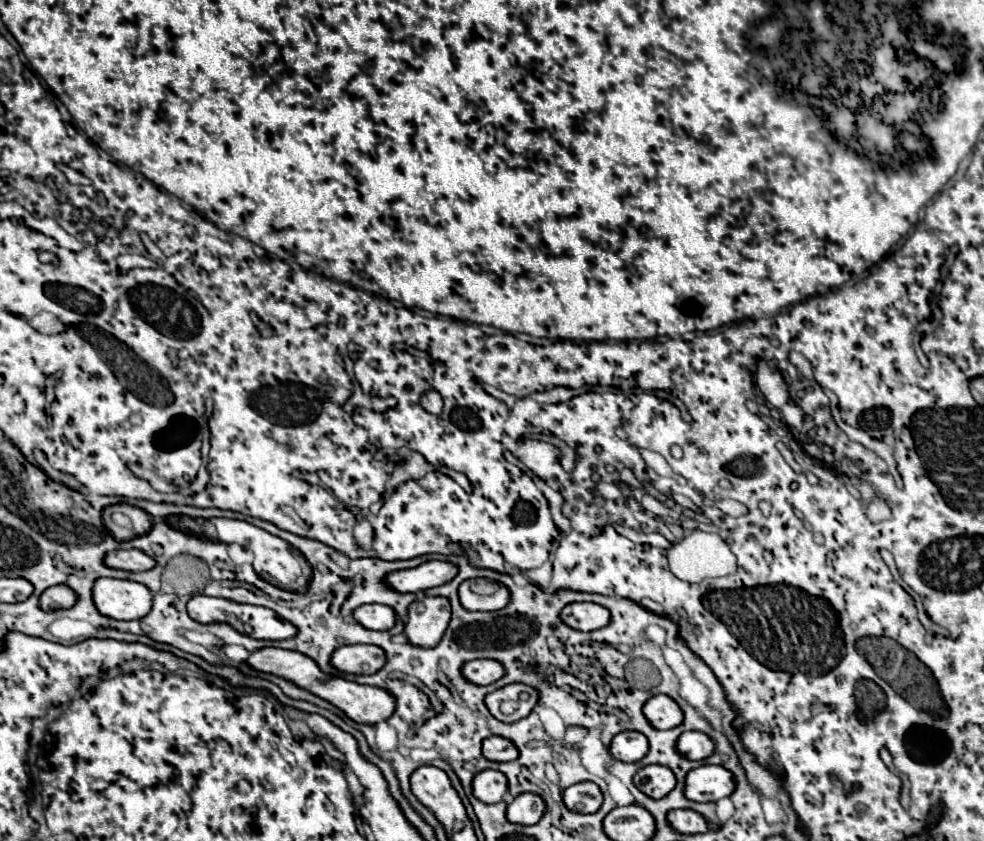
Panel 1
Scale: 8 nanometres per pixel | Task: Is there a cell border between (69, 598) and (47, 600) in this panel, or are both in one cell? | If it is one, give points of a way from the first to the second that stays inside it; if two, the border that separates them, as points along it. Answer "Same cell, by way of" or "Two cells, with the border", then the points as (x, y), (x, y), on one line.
Same cell, by way of (52, 593)

